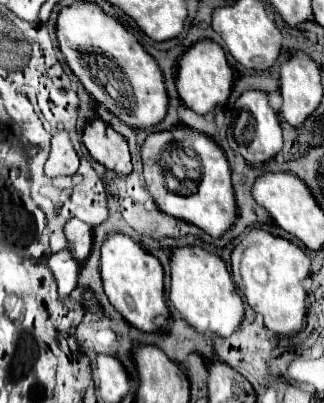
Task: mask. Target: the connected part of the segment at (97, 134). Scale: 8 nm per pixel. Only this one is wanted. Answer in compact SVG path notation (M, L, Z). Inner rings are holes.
M99 117L87 121L83 131L83 143L89 155L97 163L101 163L107 171L115 175L131 173L131 157L127 141L117 131L113 131L113 127L107 127Z

